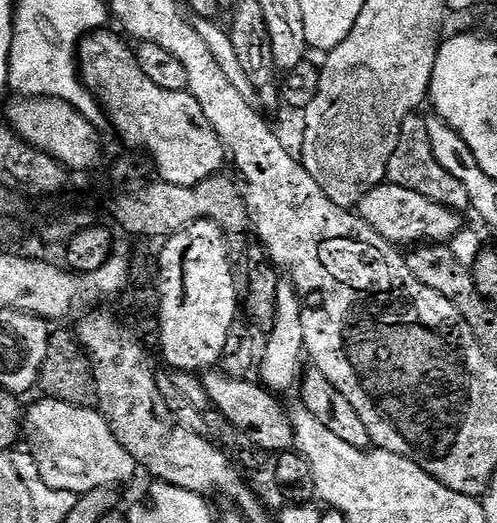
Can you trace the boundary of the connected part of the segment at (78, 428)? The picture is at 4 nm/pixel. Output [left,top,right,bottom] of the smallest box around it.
[22,397,138,495]

